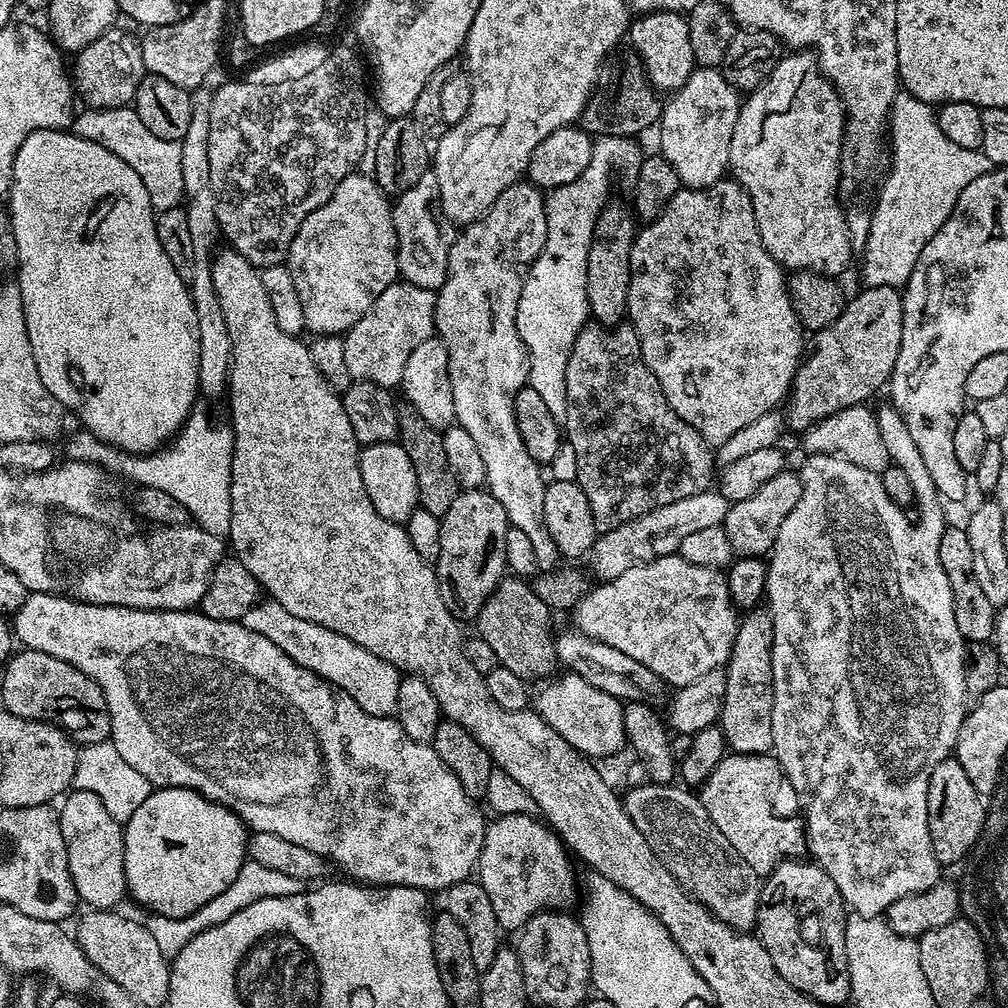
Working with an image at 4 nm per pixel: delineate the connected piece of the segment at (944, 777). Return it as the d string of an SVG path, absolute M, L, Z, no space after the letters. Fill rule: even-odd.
M955 758L938 762L930 774L928 783L928 825L930 826L930 842L940 865L945 860L955 860L968 848L980 827L981 813L986 804L980 800L978 790L970 786L970 778L966 778L966 770Z

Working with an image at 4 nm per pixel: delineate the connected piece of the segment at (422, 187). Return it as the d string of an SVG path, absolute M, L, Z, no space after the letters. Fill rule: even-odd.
M424 172L422 178L418 178L414 186L410 186L410 190L395 197L392 204L392 221L396 231L396 257L400 276L409 284L436 292L446 282L452 240L444 229L446 221L440 210L440 191L435 172Z

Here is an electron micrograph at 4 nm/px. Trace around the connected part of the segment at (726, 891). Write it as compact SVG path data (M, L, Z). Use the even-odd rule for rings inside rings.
M646 783L637 788L629 787L628 796L623 797L626 814L630 814L630 822L638 826L638 830L650 842L650 850L654 850L656 857L663 862L666 870L674 874L674 878L680 883L685 892L696 897L700 903L708 907L708 911L722 922L726 922L737 932L751 933L756 926L756 911L760 905L760 890L762 878L726 842L722 830L710 822L710 814L706 814L706 806L702 806L699 795L687 787L676 788L672 784Z

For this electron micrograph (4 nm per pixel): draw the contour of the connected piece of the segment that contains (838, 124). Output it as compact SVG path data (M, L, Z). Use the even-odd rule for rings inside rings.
M796 50L781 55L763 84L741 103L738 122L734 122L734 134L730 138L728 166L736 183L752 200L762 246L766 246L777 264L785 269L823 272L836 278L854 257L844 221L845 210L837 199L843 145L844 106L811 51Z

